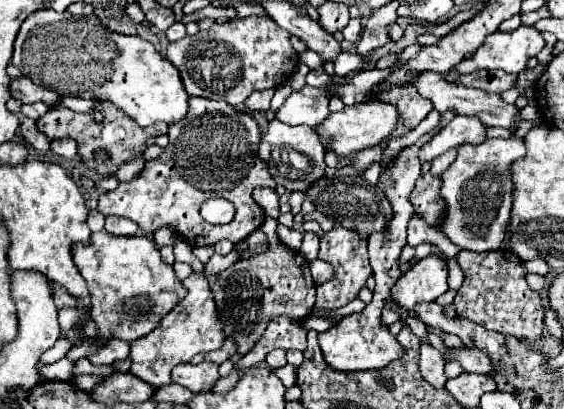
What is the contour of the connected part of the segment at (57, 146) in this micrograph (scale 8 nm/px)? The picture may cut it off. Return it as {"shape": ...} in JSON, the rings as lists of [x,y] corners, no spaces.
{"shape":[[[63,138],[63,140],[53,140],[51,142],[51,152],[71,160],[77,156],[77,142],[71,140],[71,138]]]}

